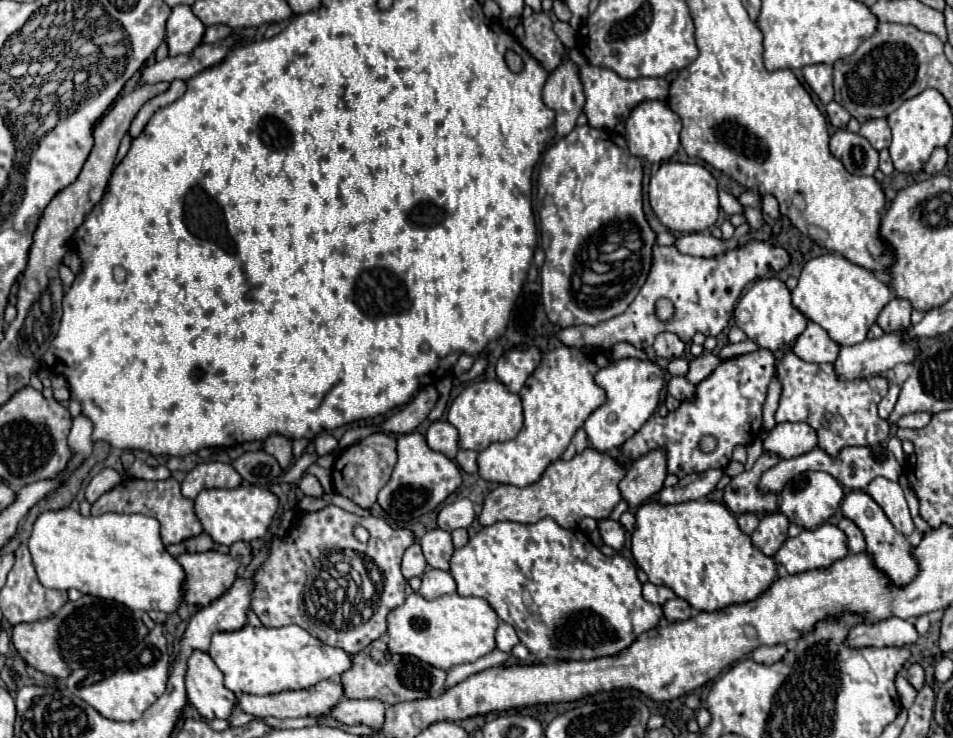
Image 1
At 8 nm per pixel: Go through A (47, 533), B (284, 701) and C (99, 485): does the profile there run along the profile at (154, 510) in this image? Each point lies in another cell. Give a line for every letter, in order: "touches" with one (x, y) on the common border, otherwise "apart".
A: touches (135, 513)
B: apart
C: touches (109, 490)

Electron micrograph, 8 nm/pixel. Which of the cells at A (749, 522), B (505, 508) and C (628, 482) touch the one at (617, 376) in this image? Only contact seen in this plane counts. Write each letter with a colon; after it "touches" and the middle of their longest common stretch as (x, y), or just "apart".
A: apart
B: touches (598, 450)
C: apart

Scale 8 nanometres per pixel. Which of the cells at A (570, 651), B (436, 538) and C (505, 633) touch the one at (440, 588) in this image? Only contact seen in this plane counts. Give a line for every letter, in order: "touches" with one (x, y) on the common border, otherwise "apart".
A: touches (453, 580)
B: touches (438, 568)
C: apart

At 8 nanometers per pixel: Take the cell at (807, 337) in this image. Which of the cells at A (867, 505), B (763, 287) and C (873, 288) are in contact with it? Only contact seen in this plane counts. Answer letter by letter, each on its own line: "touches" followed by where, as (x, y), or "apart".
A: apart
B: touches (800, 334)
C: touches (826, 331)

